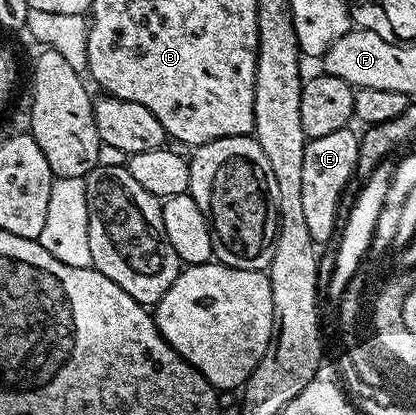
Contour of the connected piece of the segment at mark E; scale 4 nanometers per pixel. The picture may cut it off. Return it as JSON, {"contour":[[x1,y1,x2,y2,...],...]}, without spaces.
{"contour":[[351,126,326,133,326,137,308,139,302,157,302,210,310,237,318,245,333,242,338,231,336,214,340,211,340,198,348,187,348,182,356,175,356,162,360,152,360,135,352,132]]}

